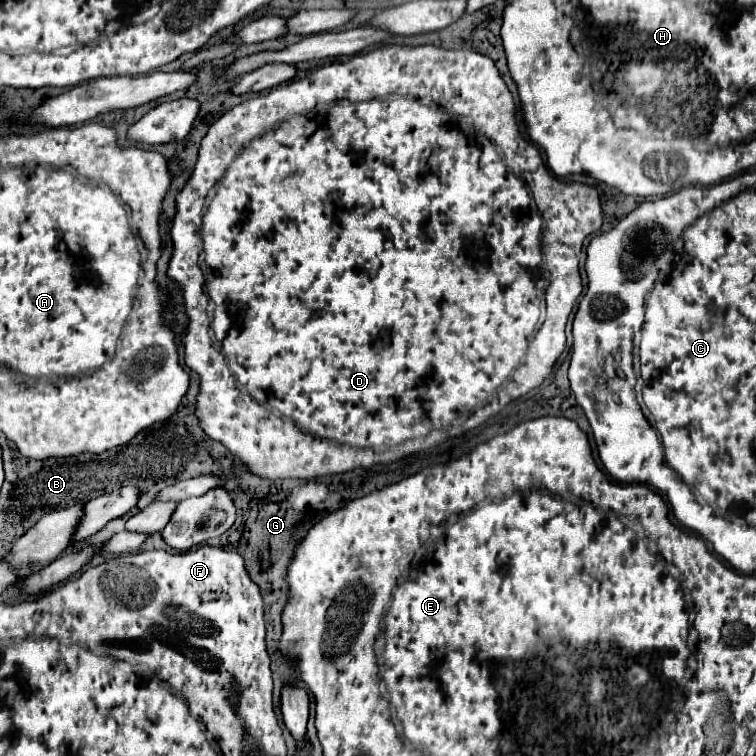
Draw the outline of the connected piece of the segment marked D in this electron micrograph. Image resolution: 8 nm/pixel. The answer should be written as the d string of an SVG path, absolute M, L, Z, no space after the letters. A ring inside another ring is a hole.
M384 44L372 52L352 56L345 62L333 61L322 64L322 68L318 68L316 72L312 72L302 80L280 84L266 96L254 96L234 106L220 120L216 120L210 126L208 134L202 138L198 162L192 170L190 180L178 194L178 202L180 202L178 212L174 216L174 226L170 230L174 242L174 256L168 266L168 276L182 284L186 314L190 320L188 332L184 334L182 342L186 346L186 366L200 374L196 416L200 420L202 430L212 440L222 442L232 454L236 454L250 468L250 472L264 478L310 480L314 476L342 474L354 468L368 470L374 464L399 461L409 457L409 438L422 436L420 450L423 452L432 450L437 445L480 426L492 414L502 410L510 400L540 386L544 378L550 374L556 358L564 350L566 320L574 308L574 302L582 294L582 278L578 270L582 242L588 234L596 232L602 226L600 196L596 188L574 180L560 180L558 176L550 174L550 170L542 160L540 150L520 134L512 94L504 84L504 80L500 78L494 62L488 56L472 50L442 50L436 46L408 48L408 46ZM328 102L334 102L334 106L328 108L316 106ZM446 110L450 110L450 114L470 116L472 124L480 132L484 132L486 138L470 138L466 128L462 128L462 122L450 116ZM492 142L496 142L500 152L504 152L506 164L498 156ZM214 186L216 186L216 196L212 198L208 212L204 216L206 194ZM542 254L546 260L546 268L550 272L548 290L546 290L546 278L542 274ZM206 274L208 274L210 296L206 294L206 282L204 282Z

